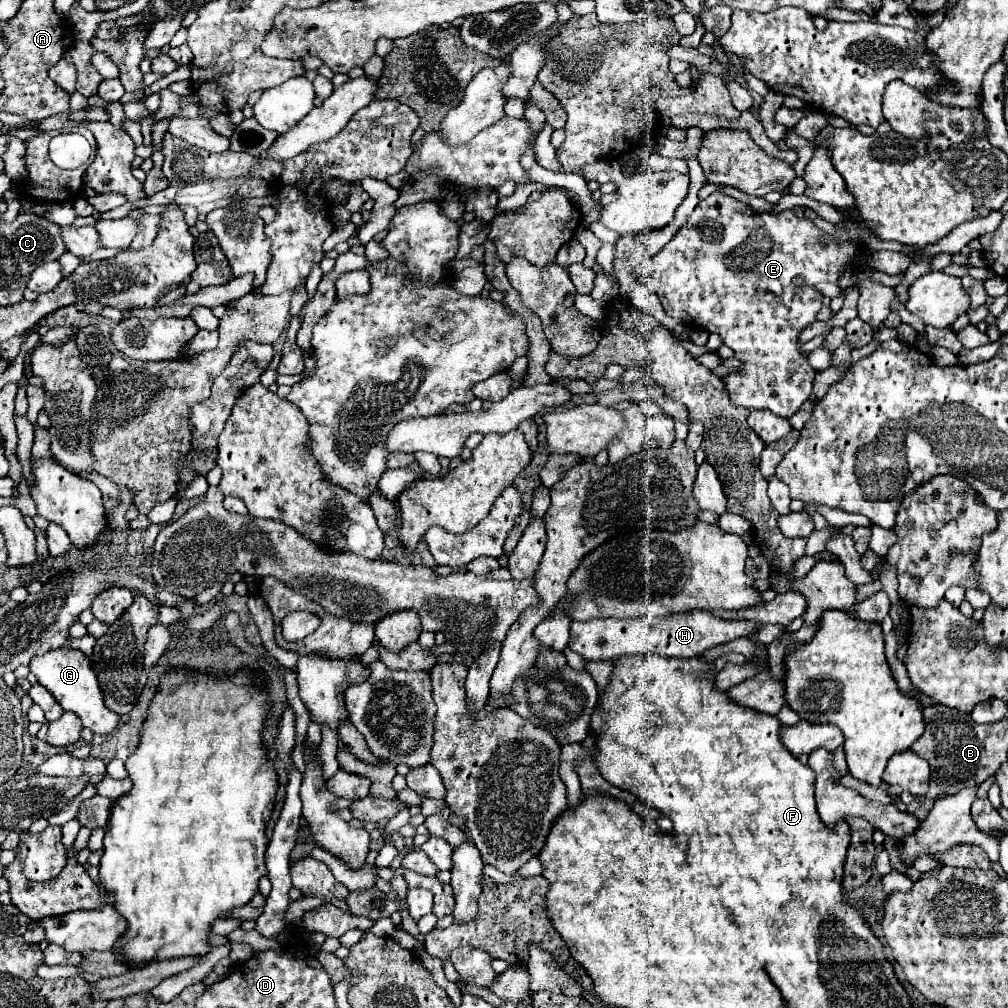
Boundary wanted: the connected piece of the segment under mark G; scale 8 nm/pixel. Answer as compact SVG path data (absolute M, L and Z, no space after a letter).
M63 646L57 650L49 650L45 654L35 654L29 668L37 676L39 684L43 684L65 710L77 714L81 718L83 726L87 726L91 732L109 734L117 726L119 716L105 706L103 694L99 690L97 678L91 668L91 660L81 650Z

